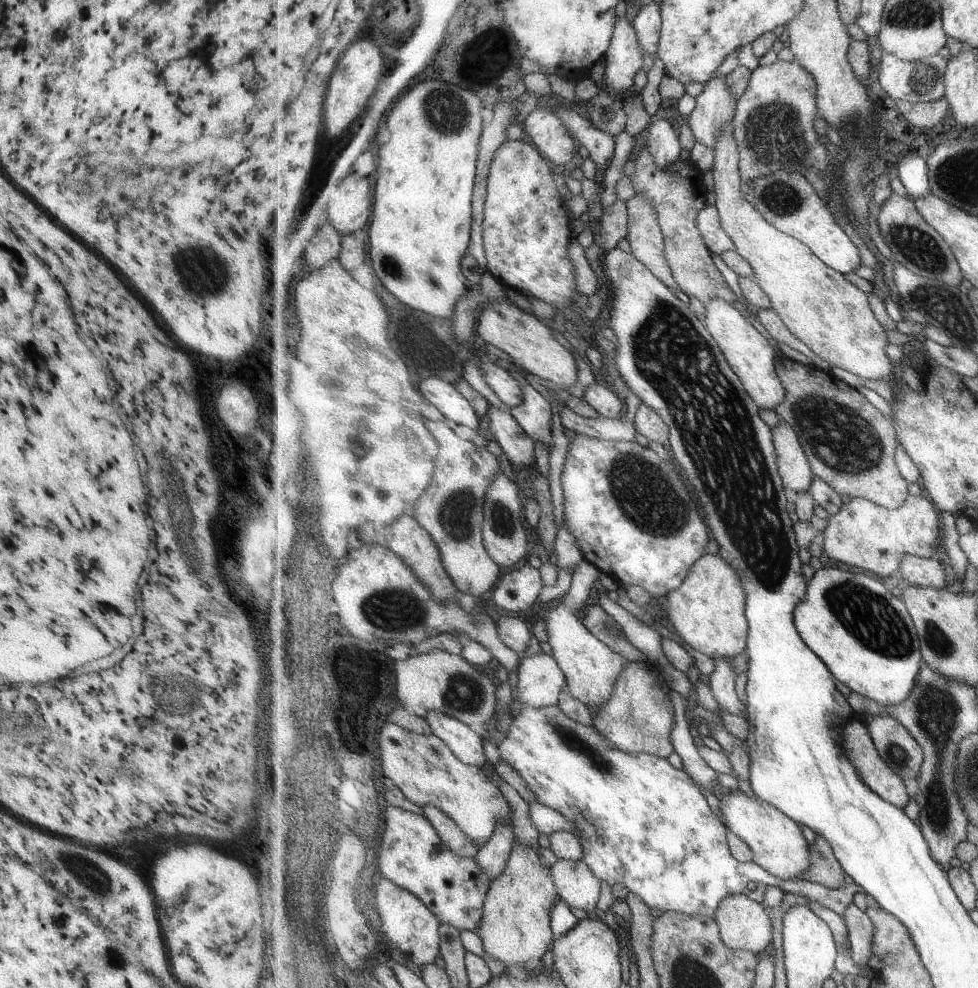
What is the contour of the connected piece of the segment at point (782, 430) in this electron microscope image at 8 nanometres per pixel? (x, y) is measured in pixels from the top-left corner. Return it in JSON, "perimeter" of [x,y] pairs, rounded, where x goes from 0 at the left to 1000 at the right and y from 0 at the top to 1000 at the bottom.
{"perimeter":[[[802,424],[790,435],[796,471],[805,495],[827,499],[833,485],[826,460],[815,441],[814,435]]]}

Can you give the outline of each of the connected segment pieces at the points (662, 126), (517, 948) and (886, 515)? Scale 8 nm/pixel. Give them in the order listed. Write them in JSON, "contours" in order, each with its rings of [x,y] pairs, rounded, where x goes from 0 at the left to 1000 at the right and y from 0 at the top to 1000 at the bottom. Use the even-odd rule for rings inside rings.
{"contours":[[[[675,114],[674,121],[666,123],[663,141],[661,142],[664,154],[668,157],[670,164],[677,173],[681,173],[689,167],[696,158],[696,144],[694,138],[690,136],[688,128],[678,120]]],[[[529,848],[516,881],[501,897],[495,915],[495,929],[488,943],[498,965],[516,976],[518,981],[547,983],[554,976],[567,951],[564,921],[574,911],[562,878],[555,874],[550,858],[535,854]]],[[[929,501],[928,505],[916,515],[910,515],[884,503],[871,504],[858,520],[848,523],[847,532],[839,540],[846,563],[856,569],[889,577],[894,583],[916,584],[919,581],[921,568],[925,562],[954,565],[959,553],[959,545],[963,538],[961,518],[955,508],[946,501]]]]}

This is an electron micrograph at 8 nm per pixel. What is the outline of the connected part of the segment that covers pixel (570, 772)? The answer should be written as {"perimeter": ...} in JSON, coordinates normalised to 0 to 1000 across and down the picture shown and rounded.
{"perimeter":[[[570,714],[555,717],[535,716],[531,723],[525,728],[519,744],[510,751],[513,768],[525,776],[533,785],[533,788],[540,795],[540,799],[546,804],[549,812],[560,816],[575,824],[580,830],[588,833],[589,839],[593,840],[595,855],[597,856],[597,867],[595,868],[609,884],[610,889],[628,895],[638,895],[645,904],[653,906],[666,919],[672,919],[678,924],[682,922],[697,923],[703,926],[720,925],[731,929],[736,915],[742,907],[758,905],[764,901],[766,893],[771,892],[777,895],[786,895],[792,898],[797,893],[792,887],[784,883],[779,877],[772,872],[759,873],[749,866],[744,851],[744,838],[731,826],[727,820],[721,804],[717,802],[715,795],[708,789],[708,785],[699,778],[692,779],[684,773],[684,769],[668,765],[662,762],[647,764],[640,762],[630,753],[627,753],[622,746],[617,745],[606,733],[594,732],[573,718]]]}

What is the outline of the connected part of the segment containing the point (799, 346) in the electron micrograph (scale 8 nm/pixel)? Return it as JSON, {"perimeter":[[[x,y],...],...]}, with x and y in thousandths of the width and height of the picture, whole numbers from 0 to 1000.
{"perimeter":[[[789,310],[775,314],[775,322],[792,345],[805,348],[827,362],[836,360],[806,331],[806,328]]]}

